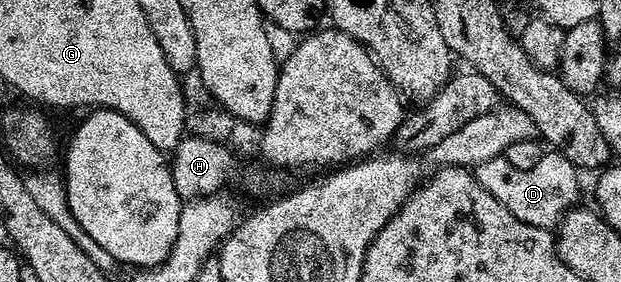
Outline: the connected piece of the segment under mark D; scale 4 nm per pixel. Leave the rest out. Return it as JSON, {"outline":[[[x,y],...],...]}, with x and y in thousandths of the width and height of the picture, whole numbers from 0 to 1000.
{"outline":[[[899,539],[874,543],[866,582],[850,603],[826,596],[815,553],[805,553],[763,592],[762,613],[775,667],[781,667],[781,681],[787,681],[794,709],[820,738],[820,752],[826,752],[836,787],[884,819],[892,819],[907,784],[908,759],[934,713],[934,606],[908,546]]]}

